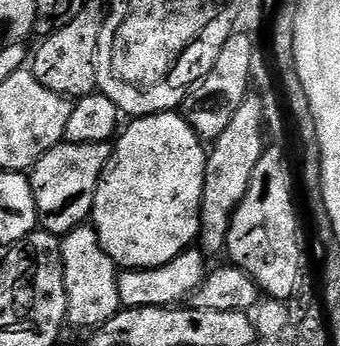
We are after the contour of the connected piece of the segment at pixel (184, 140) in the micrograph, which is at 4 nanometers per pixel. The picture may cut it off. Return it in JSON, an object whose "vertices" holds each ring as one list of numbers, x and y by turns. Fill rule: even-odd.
{"vertices":[[177,110,160,112,154,116,139,116,128,123,116,137,113,157,99,178,91,224,97,229,103,250,118,269,158,268,179,254,190,251,200,237,207,148,186,122,184,115]]}

